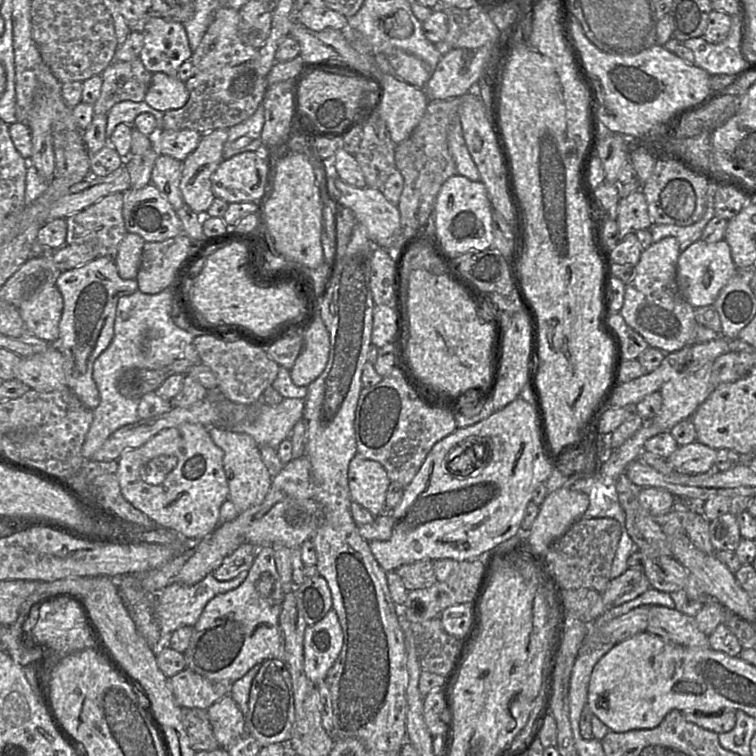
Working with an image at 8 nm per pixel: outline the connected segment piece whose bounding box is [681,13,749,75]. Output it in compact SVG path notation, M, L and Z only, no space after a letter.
M740 13L732 15L728 36L719 44L708 43L703 37L691 38L681 44L693 51L694 64L710 75L734 75L749 63L739 46L740 24Z

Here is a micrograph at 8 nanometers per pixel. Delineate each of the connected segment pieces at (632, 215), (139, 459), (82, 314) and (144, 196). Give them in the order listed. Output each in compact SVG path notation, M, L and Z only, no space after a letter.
M637 191L620 199L617 206L616 222L619 228L619 241L639 230L651 229L653 223L648 213L646 197Z
M182 423L162 430L147 443L125 451L117 460L120 490L133 507L147 515L158 527L173 531L185 541L197 542L219 526L222 504L228 500L229 487L223 466L223 451L201 424Z
M98 257L62 272L55 286L63 297L63 310L59 322L59 338L52 346L64 358L63 369L67 387L86 407L95 409L100 403L100 395L93 379L94 363L113 339L119 298L137 291L138 283L136 279L122 279L113 258Z
M152 183L141 189L129 189L123 192L122 215L128 233L140 235L145 242L162 242L183 234L177 211Z

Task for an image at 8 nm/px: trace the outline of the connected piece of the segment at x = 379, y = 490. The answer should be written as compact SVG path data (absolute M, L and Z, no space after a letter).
M355 455L348 467L351 501L357 502L373 516L386 512L386 492L391 484L384 467L377 461Z

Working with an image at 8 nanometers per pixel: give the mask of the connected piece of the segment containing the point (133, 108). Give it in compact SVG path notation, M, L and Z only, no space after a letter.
M122 101L115 104L107 113L106 137L109 139L115 127L121 123L132 124L135 118L142 114L152 114L157 122L158 131L163 128L164 113L150 107L146 102Z

